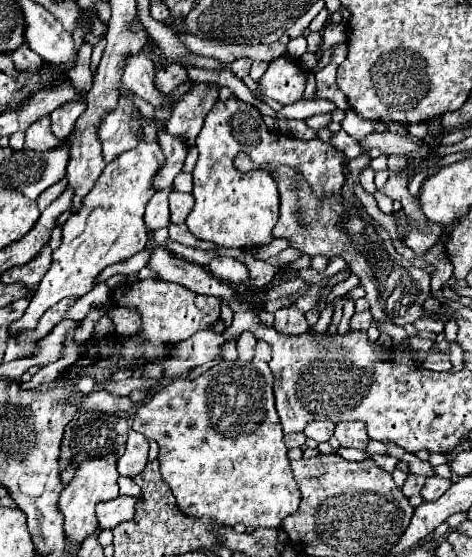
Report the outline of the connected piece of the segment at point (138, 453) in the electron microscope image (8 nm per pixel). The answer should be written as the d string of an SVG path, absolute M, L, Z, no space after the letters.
M129 430L129 440L127 440L125 454L117 462L119 474L127 476L127 478L137 476L145 468L145 464L147 464L147 454L149 454L147 438L143 438L139 432Z

